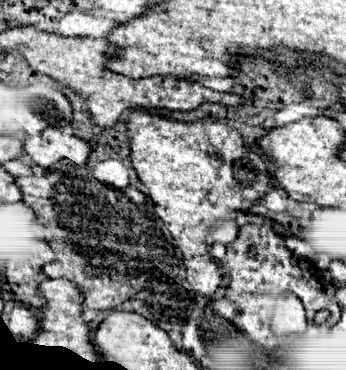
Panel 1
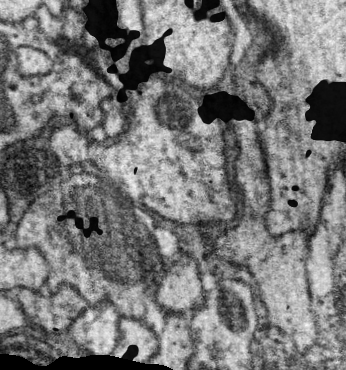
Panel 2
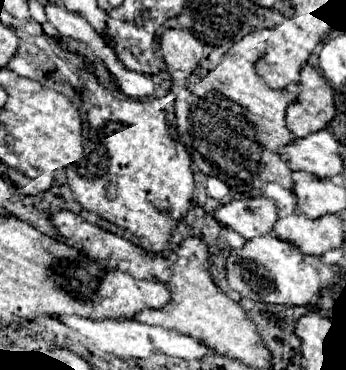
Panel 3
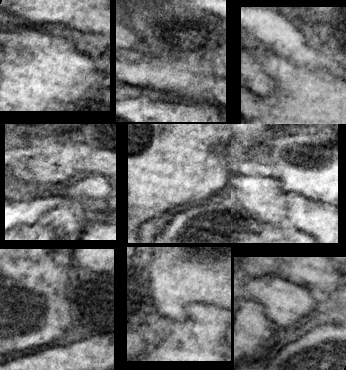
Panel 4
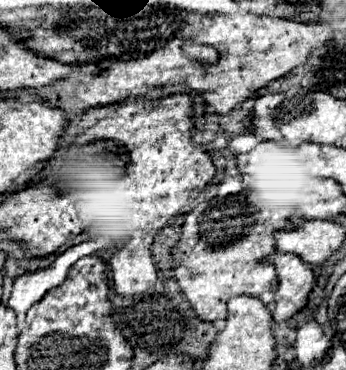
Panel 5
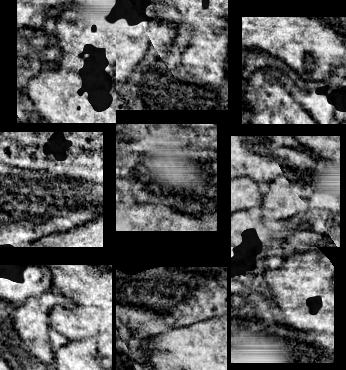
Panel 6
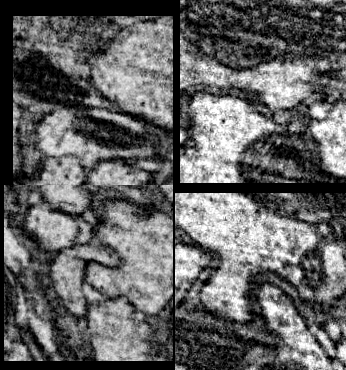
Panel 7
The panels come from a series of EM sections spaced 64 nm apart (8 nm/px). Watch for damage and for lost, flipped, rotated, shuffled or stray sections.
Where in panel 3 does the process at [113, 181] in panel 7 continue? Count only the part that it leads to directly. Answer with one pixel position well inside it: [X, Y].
[250, 218]

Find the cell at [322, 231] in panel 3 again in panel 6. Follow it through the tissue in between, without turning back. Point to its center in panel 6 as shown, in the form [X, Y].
[236, 194]

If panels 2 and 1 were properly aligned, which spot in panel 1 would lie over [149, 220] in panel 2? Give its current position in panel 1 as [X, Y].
[137, 194]

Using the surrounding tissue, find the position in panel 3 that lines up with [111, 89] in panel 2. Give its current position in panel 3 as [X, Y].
[118, 77]

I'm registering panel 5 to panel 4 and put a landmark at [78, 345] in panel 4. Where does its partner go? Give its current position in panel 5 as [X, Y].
[153, 365]

